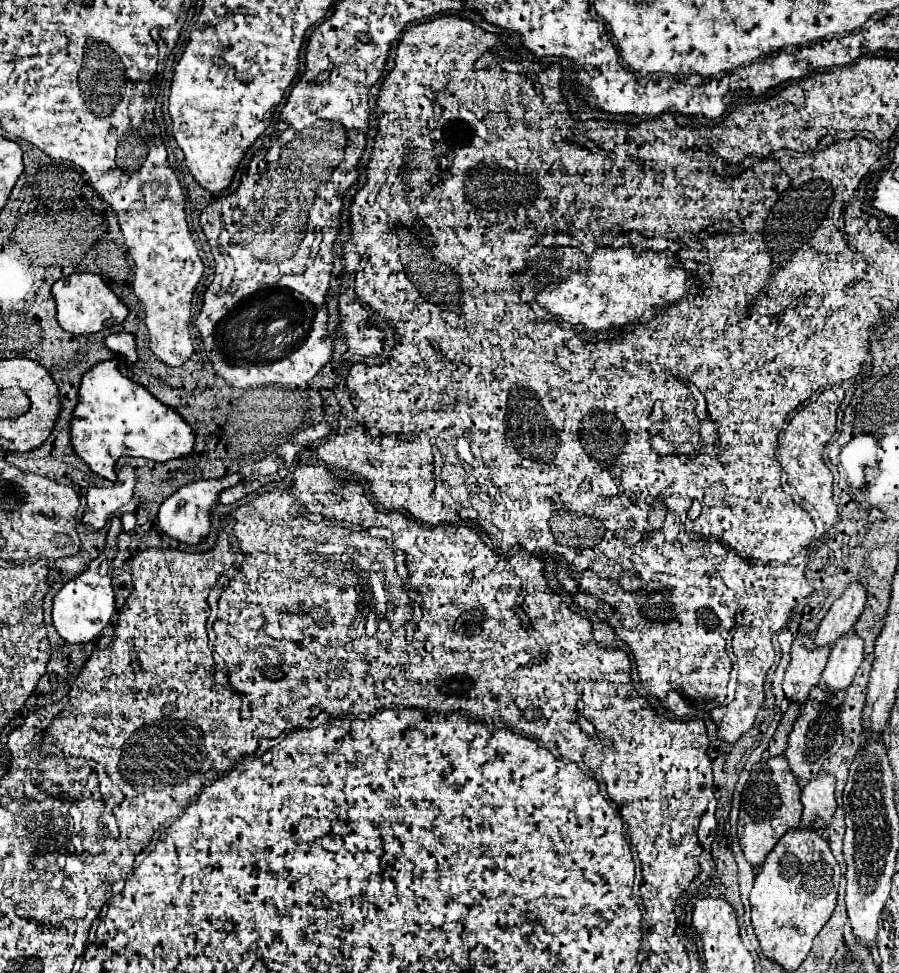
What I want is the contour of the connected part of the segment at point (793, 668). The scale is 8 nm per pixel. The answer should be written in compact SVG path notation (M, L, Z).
M801 633L791 645L791 661L785 671L783 691L791 701L805 701L809 689L819 683L831 647L817 647L809 633Z

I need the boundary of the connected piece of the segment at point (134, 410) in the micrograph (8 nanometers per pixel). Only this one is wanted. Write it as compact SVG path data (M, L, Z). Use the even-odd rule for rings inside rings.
M107 359L91 367L79 385L77 405L69 423L71 447L89 469L115 481L115 461L121 455L169 461L193 451L193 431L179 413L159 403L143 385L127 379L117 369L117 359Z

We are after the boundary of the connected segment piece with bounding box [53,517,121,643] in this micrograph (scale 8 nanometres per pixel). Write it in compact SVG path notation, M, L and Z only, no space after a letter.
M113 517L111 529L107 533L107 545L99 553L97 559L89 563L89 567L67 581L61 591L53 599L53 625L57 633L67 641L67 643L87 643L93 637L97 637L109 625L111 615L115 613L115 593L111 587L111 561L115 557L115 545L117 545L117 535L121 531L121 519Z

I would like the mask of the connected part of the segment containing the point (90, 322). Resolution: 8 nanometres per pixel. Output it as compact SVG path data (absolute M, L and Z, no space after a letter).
M73 273L69 277L55 281L55 285L51 287L51 295L57 305L59 325L73 335L97 333L109 325L121 323L129 313L129 309L121 303L121 299L105 285L105 281L93 273Z

